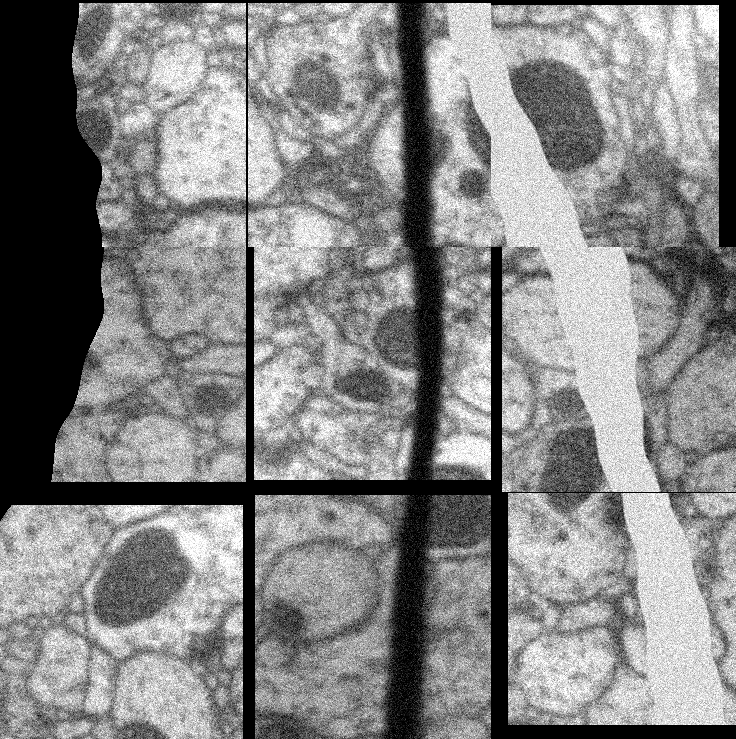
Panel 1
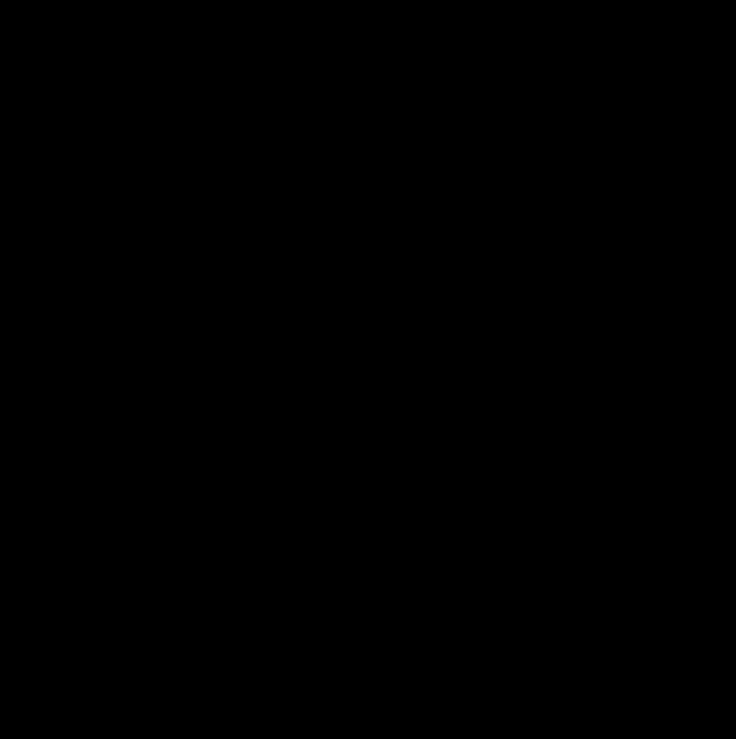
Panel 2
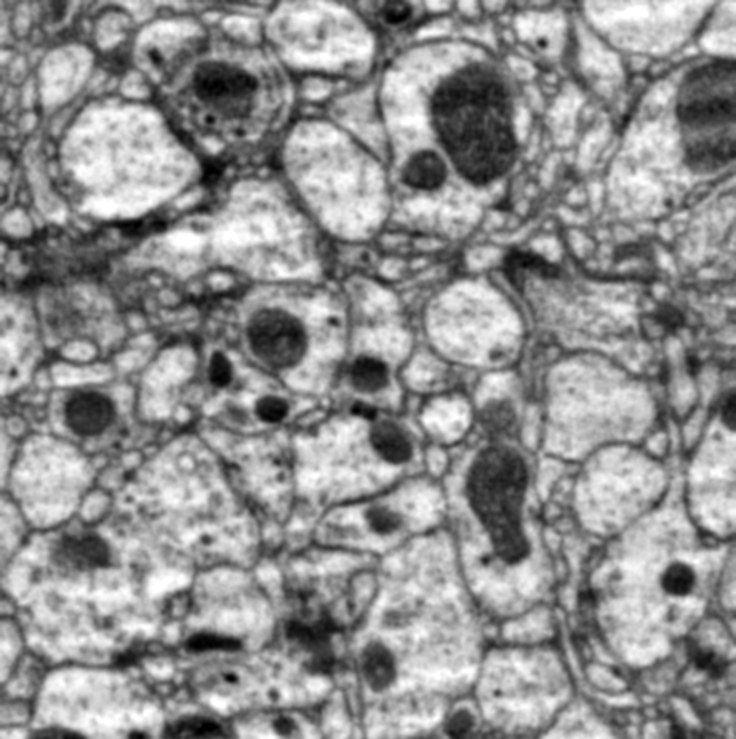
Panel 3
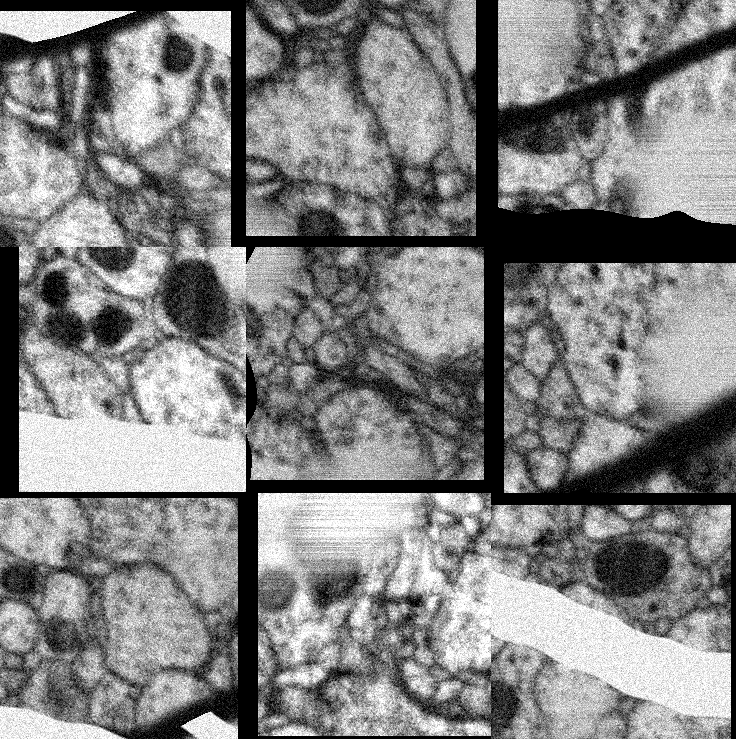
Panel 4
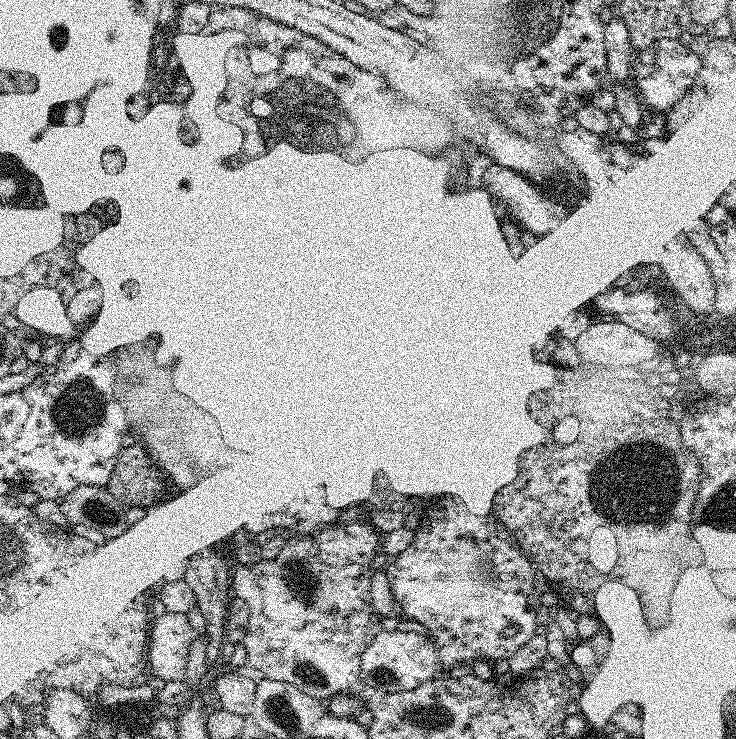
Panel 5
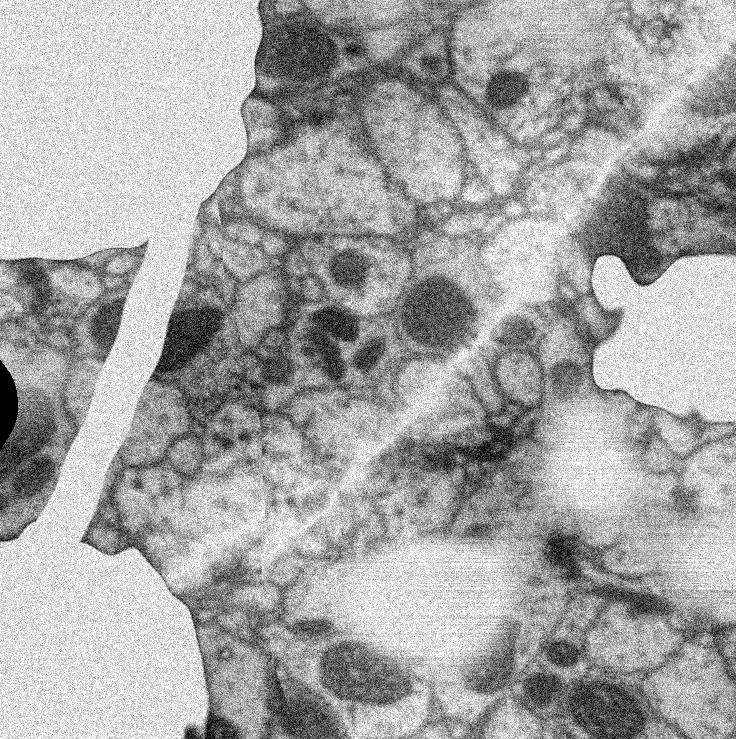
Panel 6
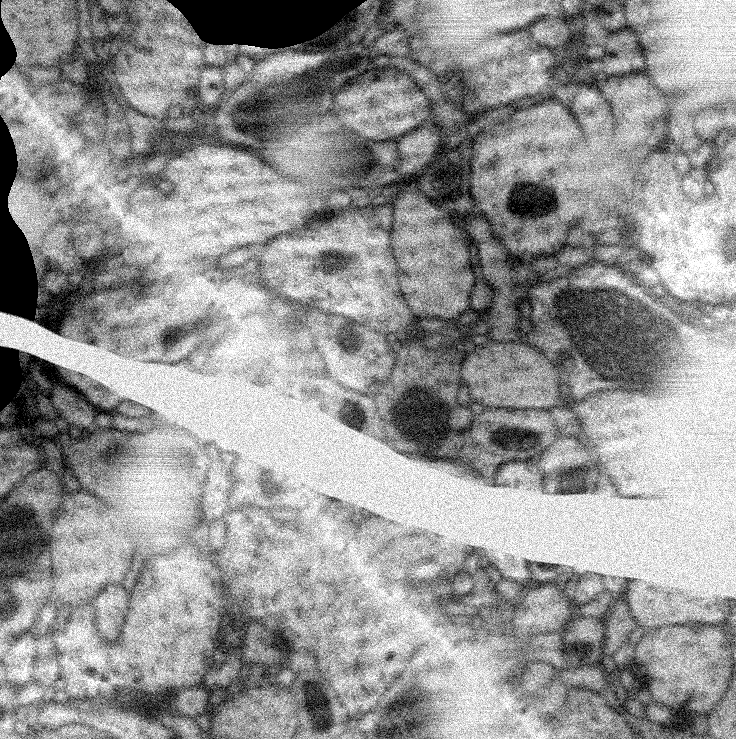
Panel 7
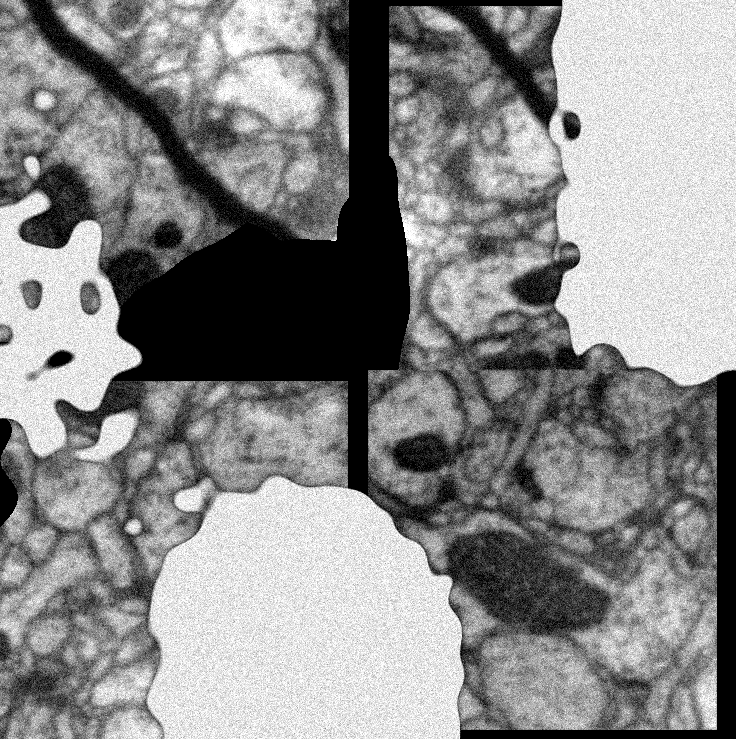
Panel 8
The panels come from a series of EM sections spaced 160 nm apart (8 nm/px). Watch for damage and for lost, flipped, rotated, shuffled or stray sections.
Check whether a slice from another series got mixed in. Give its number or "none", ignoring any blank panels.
5

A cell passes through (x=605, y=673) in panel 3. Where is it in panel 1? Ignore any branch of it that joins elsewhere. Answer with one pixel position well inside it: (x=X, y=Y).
(x=637, y=649)

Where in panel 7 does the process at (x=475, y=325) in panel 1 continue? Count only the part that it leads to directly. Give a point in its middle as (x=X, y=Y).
(x=518, y=483)

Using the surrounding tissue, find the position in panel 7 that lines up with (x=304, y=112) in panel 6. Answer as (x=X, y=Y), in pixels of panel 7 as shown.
(x=331, y=201)

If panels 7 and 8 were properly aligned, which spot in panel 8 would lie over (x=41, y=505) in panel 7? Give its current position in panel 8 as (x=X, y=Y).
(x=16, y=445)

